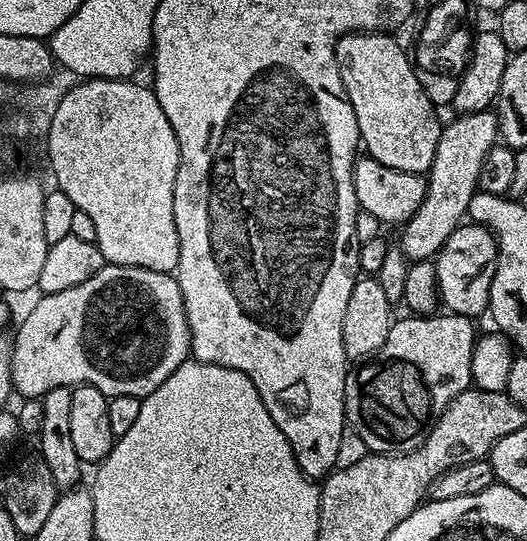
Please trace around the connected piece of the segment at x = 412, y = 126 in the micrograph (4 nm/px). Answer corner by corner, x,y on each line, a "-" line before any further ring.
347,33
341,37
335,44
335,58
337,59
337,67
341,71
341,83
345,83
345,91
349,103
353,107
353,111
357,115
357,127
359,128
359,140
362,148
365,150
366,156
377,159
377,163
381,163
387,169
396,169
397,171
405,171
406,173
421,173
426,174
430,170
433,163
433,155
437,155
437,143
439,137
443,133
443,125
437,114
437,107
429,99
427,92
421,87
419,82
419,74
413,64
412,58
394,41
394,36
387,33

